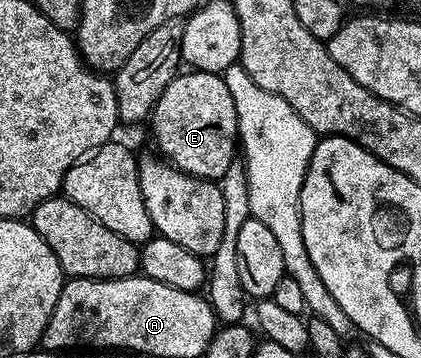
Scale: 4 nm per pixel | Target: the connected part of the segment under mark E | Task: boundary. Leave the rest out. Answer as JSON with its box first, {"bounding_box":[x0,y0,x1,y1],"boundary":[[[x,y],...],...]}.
{"bounding_box":[149,70,239,182],"boundary":[[[194,70],[185,72],[176,75],[175,79],[169,82],[169,86],[165,86],[161,98],[150,114],[149,125],[151,124],[151,132],[155,135],[155,144],[159,147],[157,152],[174,168],[188,172],[190,176],[219,182],[229,170],[230,164],[237,158],[239,138],[237,106],[233,106],[233,94],[229,94],[229,86],[225,86],[222,75]]]}

